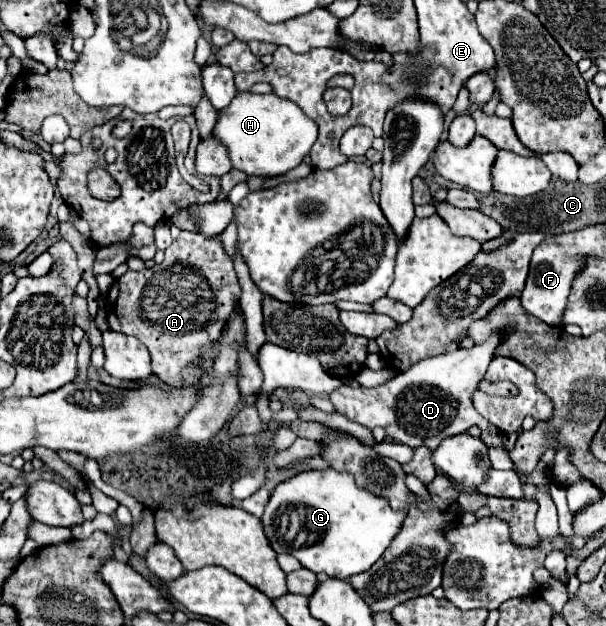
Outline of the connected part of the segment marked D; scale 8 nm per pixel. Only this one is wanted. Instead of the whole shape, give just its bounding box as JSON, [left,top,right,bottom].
[329,329,513,451]

